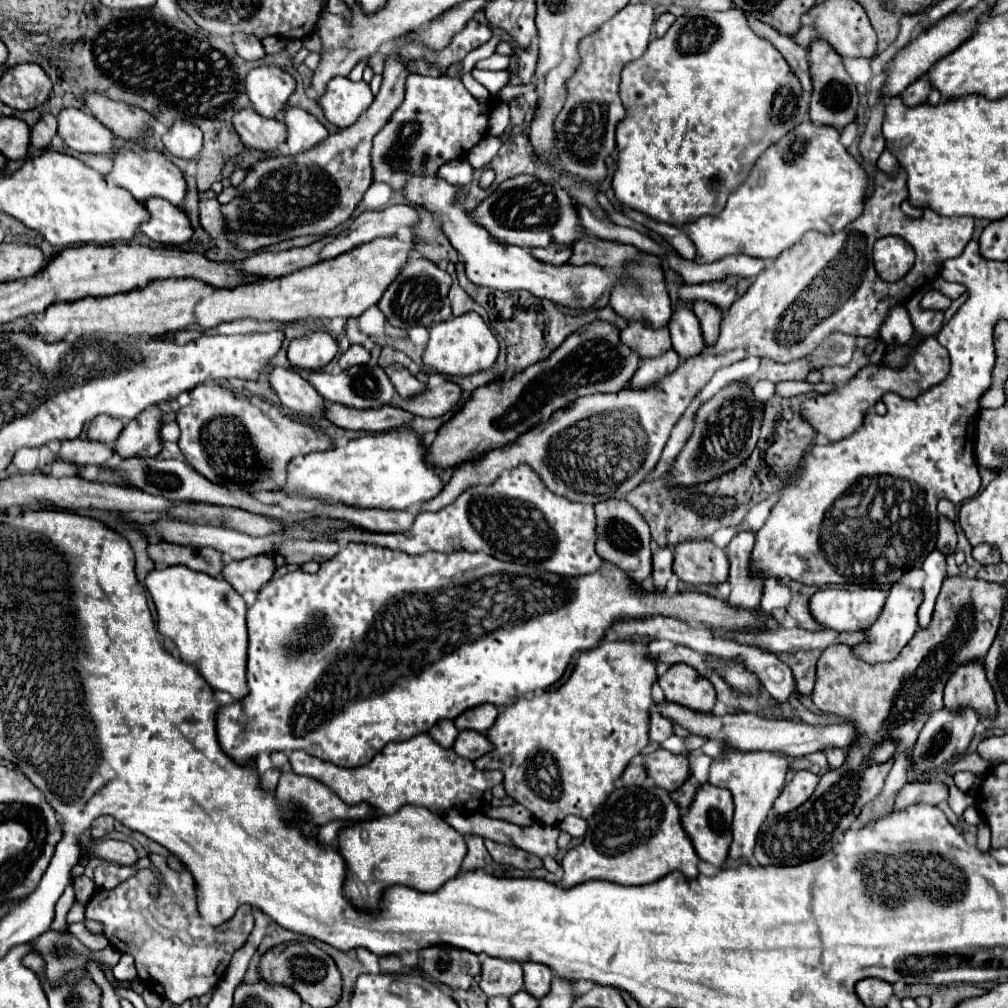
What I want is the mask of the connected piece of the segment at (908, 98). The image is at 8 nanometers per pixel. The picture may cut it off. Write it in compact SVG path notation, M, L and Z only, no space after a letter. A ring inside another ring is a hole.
M924 76L924 78L916 80L912 86L908 86L908 88L902 92L900 98L902 98L902 102L904 102L906 106L918 106L918 104L926 102L928 94L930 94L930 84L928 84L928 80L926 80L926 76Z

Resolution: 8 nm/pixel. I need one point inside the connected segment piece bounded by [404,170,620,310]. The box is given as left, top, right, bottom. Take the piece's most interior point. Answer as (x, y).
(490, 263)

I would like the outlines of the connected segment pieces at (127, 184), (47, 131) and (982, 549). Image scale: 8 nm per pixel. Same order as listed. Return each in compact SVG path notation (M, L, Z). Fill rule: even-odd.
M120 148L114 152L112 156L112 172L108 172L104 176L106 182L110 184L118 184L122 188L126 188L136 200L146 200L150 196L160 196L176 206L182 204L184 196L186 196L186 182L182 172L158 150L144 150L144 154L130 150L130 148Z
M42 114L40 120L32 126L30 144L38 150L46 150L54 136L56 136L56 118L52 114Z
M976 546L976 548L972 550L972 556L974 556L974 560L980 562L982 566L986 566L986 564L998 564L998 562L1000 562L1000 554L998 554L998 550L994 550L992 546Z

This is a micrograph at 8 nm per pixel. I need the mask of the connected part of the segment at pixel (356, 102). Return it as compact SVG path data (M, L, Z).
M334 76L326 84L326 90L320 96L318 104L328 122L338 128L348 128L358 120L358 116L370 106L372 100L374 94L364 80L352 82L344 76Z

